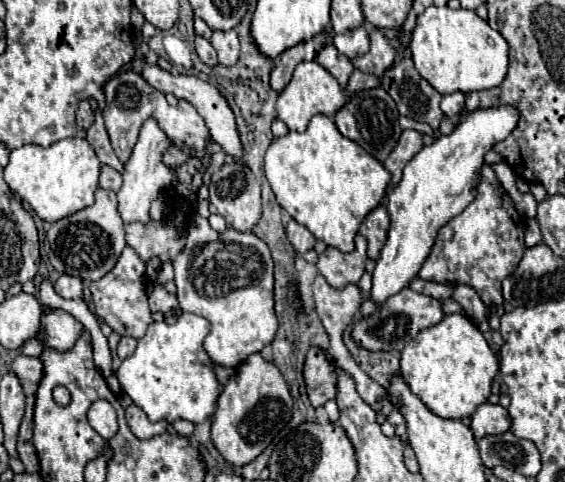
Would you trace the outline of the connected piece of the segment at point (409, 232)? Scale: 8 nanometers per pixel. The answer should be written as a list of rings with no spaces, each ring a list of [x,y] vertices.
[[[514,104],[462,112],[458,124],[448,136],[436,138],[406,164],[402,180],[388,194],[386,206],[390,214],[390,232],[380,258],[376,260],[370,292],[370,298],[376,304],[382,304],[388,296],[400,292],[418,274],[422,262],[430,254],[438,228],[474,200],[486,152],[492,150],[494,144],[502,142],[516,124],[518,108],[514,108]]]

